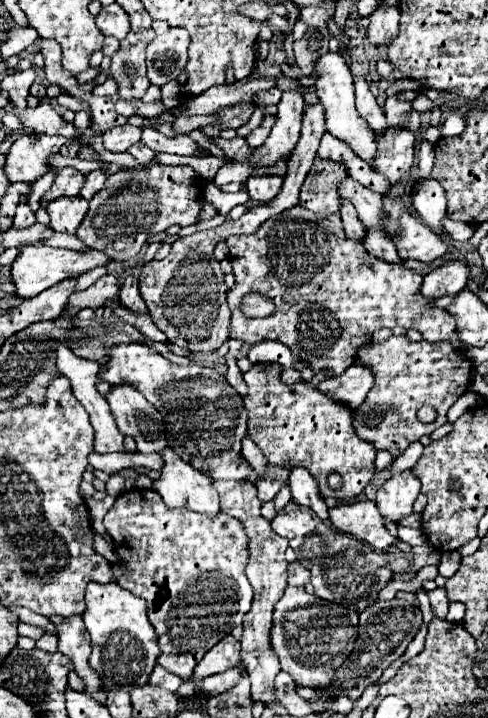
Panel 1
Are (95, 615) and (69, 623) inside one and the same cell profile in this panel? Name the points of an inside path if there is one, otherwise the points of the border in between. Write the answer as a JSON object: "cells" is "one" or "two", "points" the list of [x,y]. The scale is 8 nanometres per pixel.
{"cells":"two","points":[[81,615],[86,630],[91,636],[90,666],[94,668],[95,673],[99,674],[103,682],[103,689],[107,691]]}

